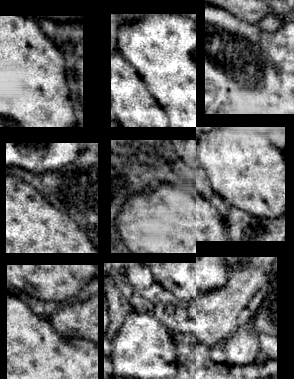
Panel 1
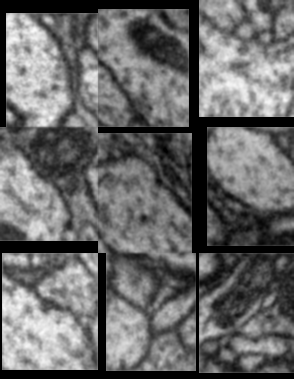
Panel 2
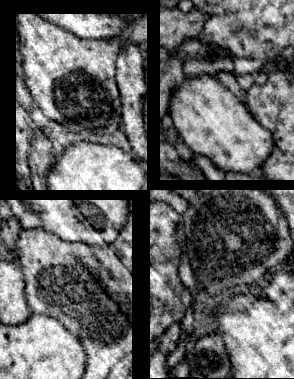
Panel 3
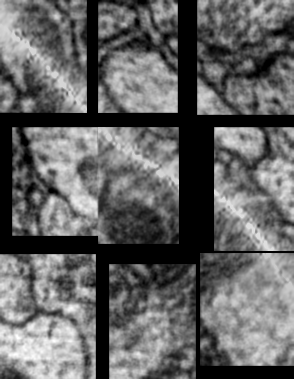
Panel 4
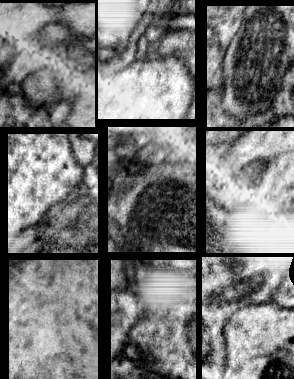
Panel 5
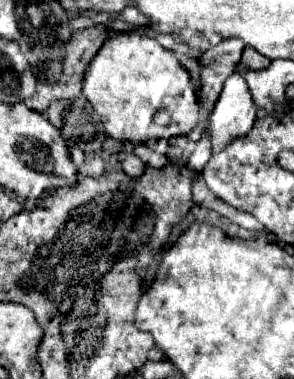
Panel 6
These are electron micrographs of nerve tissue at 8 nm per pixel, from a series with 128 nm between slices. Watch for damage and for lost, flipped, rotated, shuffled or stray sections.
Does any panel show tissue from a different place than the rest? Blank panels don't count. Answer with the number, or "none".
none

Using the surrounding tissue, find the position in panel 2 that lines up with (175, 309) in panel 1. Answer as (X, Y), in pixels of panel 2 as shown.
(172, 296)

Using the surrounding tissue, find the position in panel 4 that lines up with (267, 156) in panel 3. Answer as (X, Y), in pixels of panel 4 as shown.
(277, 160)

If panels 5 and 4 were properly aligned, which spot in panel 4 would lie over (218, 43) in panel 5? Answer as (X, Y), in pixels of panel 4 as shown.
(71, 9)

